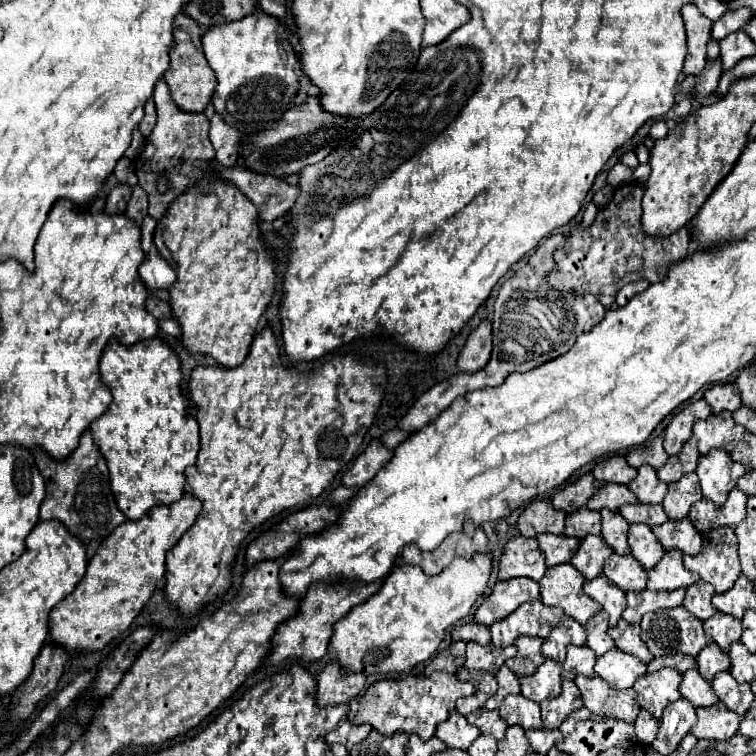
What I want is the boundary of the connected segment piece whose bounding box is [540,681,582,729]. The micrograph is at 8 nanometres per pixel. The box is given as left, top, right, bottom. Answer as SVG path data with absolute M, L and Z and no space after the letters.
M562 681L562 693L556 699L540 703L544 729L558 729L560 723L576 709L582 707L582 697L574 681Z

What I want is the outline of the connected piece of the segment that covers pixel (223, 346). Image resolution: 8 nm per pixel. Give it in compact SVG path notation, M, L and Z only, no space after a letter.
M216 179L216 185L214 185L214 189L210 193L205 194L202 191L198 191L197 193L195 192L195 195L188 195L187 192L183 192L170 203L166 215L158 221L158 227L156 227L156 233L154 233L154 243L156 243L158 251L160 251L160 255L172 265L172 269L178 275L176 283L170 289L170 305L172 305L176 321L182 325L182 341L184 341L184 345L192 353L212 355L220 365L226 365L226 367L238 367L238 365L242 365L246 361L246 357L248 357L248 351L250 351L250 345L252 345L252 339L254 339L260 315L266 311L266 307L268 307L268 303L270 303L270 299L274 295L276 273L278 273L278 259L274 257L276 249L266 243L264 233L260 231L260 219L258 219L258 211L254 207L254 203L234 183L228 183L224 179Z

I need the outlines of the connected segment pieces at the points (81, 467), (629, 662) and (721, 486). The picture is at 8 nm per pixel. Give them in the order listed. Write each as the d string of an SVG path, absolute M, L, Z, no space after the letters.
M90 427L80 437L78 447L74 453L70 453L66 459L58 461L52 459L46 451L40 447L34 449L36 465L46 481L46 497L40 507L40 519L60 519L70 533L80 537L82 541L90 541L94 537L106 537L110 535L120 523L126 521L124 513L120 513L112 489L110 489L110 473L104 455L100 453L98 445L94 443L94 437L90 433Z
M610 649L604 657L598 657L594 671L614 689L626 689L646 673L646 665L620 649Z
M712 449L708 455L700 457L696 467L696 475L700 477L702 485L702 495L714 505L724 505L728 493L736 487L736 481L744 473L744 467L732 461L732 457L722 449Z

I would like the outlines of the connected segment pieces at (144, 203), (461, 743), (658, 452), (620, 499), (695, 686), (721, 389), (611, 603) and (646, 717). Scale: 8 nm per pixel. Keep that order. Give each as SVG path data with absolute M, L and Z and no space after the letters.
M136 185L132 199L126 205L126 215L140 225L142 219L146 217L146 209L148 209L148 193L140 185Z
M452 711L450 717L444 723L440 723L436 729L436 737L442 739L448 747L456 749L468 749L478 735L480 731L474 725L470 725L464 715L456 711Z
M662 437L650 439L650 441L644 443L642 447L634 449L634 451L630 451L630 453L626 455L626 461L628 461L634 469L638 469L640 465L652 465L654 469L660 469L660 467L666 463L666 459L668 459L668 455L666 455L666 451L664 451L664 447L662 447Z
M606 483L594 497L588 501L588 509L600 511L608 507L610 511L618 511L626 503L636 503L638 499L626 485L616 485L616 483Z
M690 669L684 673L684 679L680 683L680 693L684 699L688 699L694 707L710 707L718 703L718 697L712 689L712 683L700 677L698 669Z
M724 383L724 385L712 385L710 389L706 389L704 399L708 401L708 405L712 407L712 413L718 415L720 411L736 411L742 407L740 403L740 395L738 395L738 387L734 383Z
M600 575L592 581L586 581L584 591L608 611L610 627L614 627L622 619L622 613L626 609L626 595L620 587L612 585L612 581L608 581L608 577Z
M641 709L636 719L636 737L640 743L650 745L658 733L658 721L646 710Z

